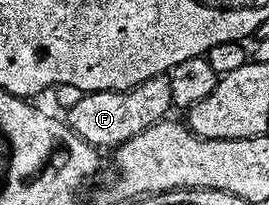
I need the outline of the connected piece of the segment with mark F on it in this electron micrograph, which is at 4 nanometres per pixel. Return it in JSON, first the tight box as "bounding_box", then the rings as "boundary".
{"bounding_box":[68,74,173,148],"boundary":[[[157,74],[130,90],[91,90],[83,93],[77,104],[68,107],[68,125],[92,147],[117,148],[132,136],[163,121],[173,106],[170,79],[166,74]]]}

